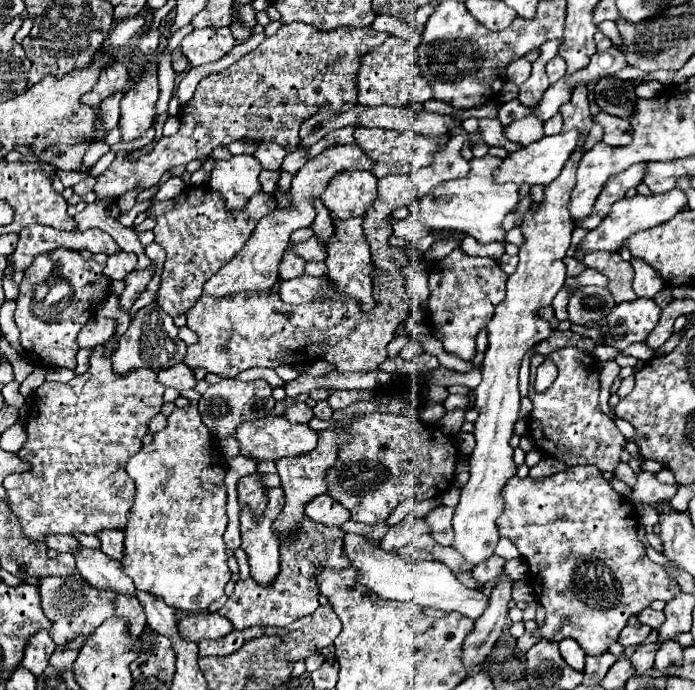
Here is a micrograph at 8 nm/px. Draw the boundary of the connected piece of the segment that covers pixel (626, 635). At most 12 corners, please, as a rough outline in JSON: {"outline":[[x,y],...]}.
{"outline":[[631,623],[621,631],[623,647],[641,645],[651,627]]}

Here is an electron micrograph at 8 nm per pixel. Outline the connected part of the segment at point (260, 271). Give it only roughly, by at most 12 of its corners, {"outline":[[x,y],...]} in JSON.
{"outline":[[355,147],[305,163],[291,205],[259,219],[245,247],[203,291],[271,289],[289,237],[315,221],[313,201],[345,169],[371,171]]}

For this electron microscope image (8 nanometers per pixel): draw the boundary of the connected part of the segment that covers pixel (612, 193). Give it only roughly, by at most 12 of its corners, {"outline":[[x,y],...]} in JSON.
{"outline":[[635,163],[605,183],[583,223],[589,231],[609,215],[611,205],[643,181],[647,163]]}

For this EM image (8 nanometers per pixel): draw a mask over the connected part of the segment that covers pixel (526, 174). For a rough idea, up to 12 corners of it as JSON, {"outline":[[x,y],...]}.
{"outline":[[545,135],[505,157],[497,183],[549,185],[585,139]]}

